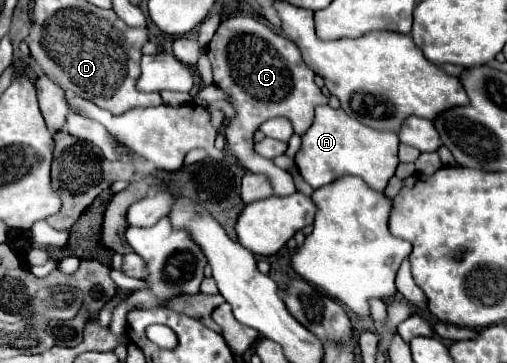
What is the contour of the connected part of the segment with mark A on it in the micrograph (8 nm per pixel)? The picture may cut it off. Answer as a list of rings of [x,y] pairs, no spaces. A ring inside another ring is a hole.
[[[317,106],[311,128],[301,136],[301,148],[295,154],[295,164],[303,180],[313,190],[333,182],[339,176],[351,174],[363,178],[371,190],[383,192],[399,164],[397,146],[397,134],[379,132],[369,126],[363,126],[355,118],[349,118],[341,108],[333,110],[331,106]]]

